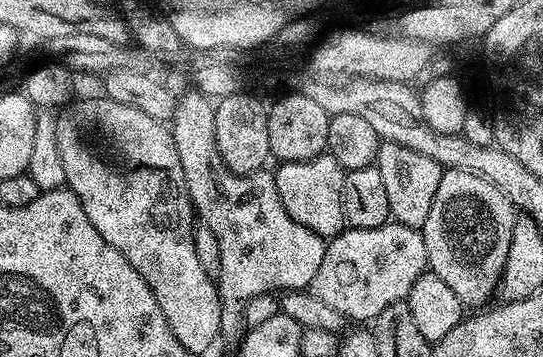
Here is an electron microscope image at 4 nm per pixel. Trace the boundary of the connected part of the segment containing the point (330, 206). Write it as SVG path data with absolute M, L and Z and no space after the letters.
M323 154L304 162L282 162L277 167L272 172L276 190L284 210L293 220L323 238L333 238L347 227L344 202L340 202L347 171L336 158Z

